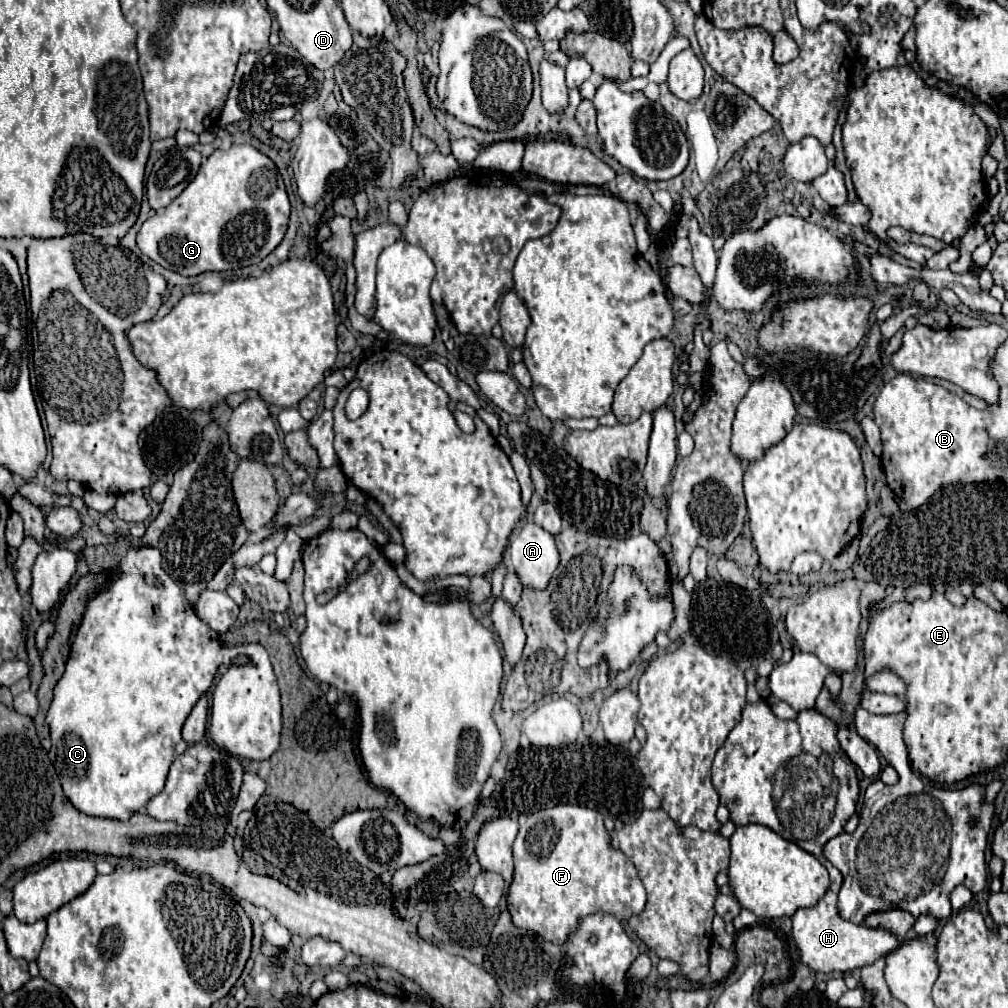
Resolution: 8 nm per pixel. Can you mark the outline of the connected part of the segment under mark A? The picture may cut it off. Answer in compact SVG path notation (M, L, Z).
M525 523L521 527L521 533L511 541L509 559L511 559L511 567L515 569L515 573L519 575L523 585L533 587L533 589L545 589L553 571L559 565L559 549L549 531L545 531L537 523Z

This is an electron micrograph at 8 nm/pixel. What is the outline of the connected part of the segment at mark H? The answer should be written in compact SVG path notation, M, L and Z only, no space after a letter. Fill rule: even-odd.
M831 889L817 901L817 905L809 909L799 909L793 915L793 939L801 953L801 961L821 973L833 973L833 971L845 973L861 969L863 965L887 957L889 953L899 949L901 943L907 941L907 937L897 937L895 933L883 927L871 929L843 919L837 909L837 893L833 893Z

